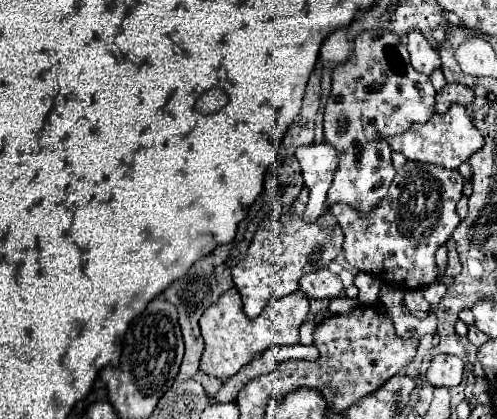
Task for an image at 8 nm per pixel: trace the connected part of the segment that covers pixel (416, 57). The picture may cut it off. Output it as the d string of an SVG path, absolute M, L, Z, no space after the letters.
M410 29L406 35L406 45L410 53L410 61L414 69L430 75L436 67L440 67L440 57L434 47L426 41L426 37L418 29Z

